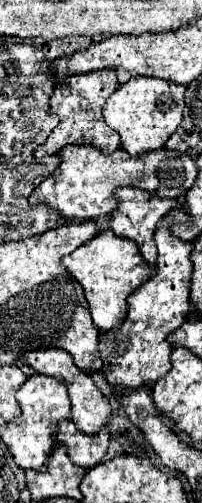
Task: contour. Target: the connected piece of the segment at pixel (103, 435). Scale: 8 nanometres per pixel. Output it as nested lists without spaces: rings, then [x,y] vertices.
[[[62,419],[58,423],[58,443],[68,447],[68,455],[76,465],[90,469],[102,461],[106,455],[110,441],[110,433],[102,427],[96,435],[84,435],[70,419]]]

